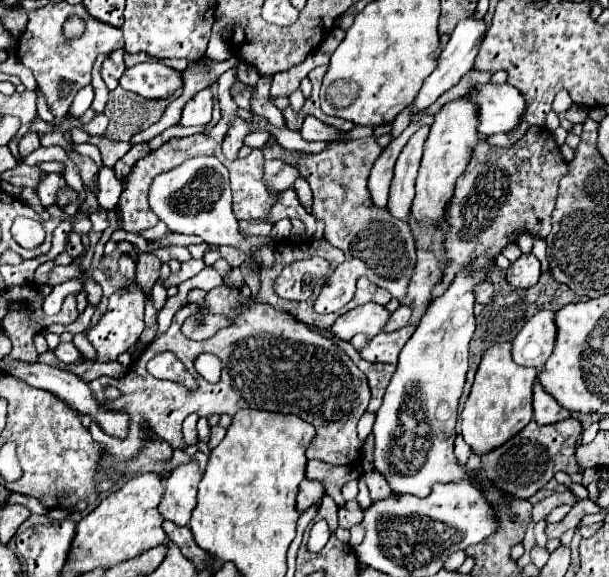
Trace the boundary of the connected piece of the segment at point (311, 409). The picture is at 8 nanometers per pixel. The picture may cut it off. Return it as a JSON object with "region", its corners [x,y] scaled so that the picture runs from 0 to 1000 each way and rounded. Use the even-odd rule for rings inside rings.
{"region":[[[358,496],[342,506],[338,520],[342,520],[345,534],[358,544],[381,544],[381,565],[365,568],[355,582],[342,586],[338,593],[315,593],[296,575],[302,551],[312,548],[315,541],[322,541],[319,527],[305,527],[305,530],[299,530],[296,541],[286,544],[279,568],[266,582],[256,582],[256,589],[246,593],[204,655],[167,652],[167,655],[148,662],[166,704],[184,711],[207,711],[213,721],[213,742],[207,763],[174,756],[161,735],[151,730],[146,747],[154,766],[164,769],[171,797],[174,797],[161,811],[161,818],[174,821],[174,828],[158,839],[161,856],[174,856],[200,828],[194,804],[200,804],[200,801],[210,804],[210,801],[217,801],[217,794],[227,790],[233,766],[236,766],[233,759],[240,756],[233,749],[233,728],[259,759],[273,763],[282,776],[302,780],[305,766],[299,759],[299,731],[315,714],[325,721],[335,721],[335,724],[342,724],[348,718],[384,721],[397,707],[486,718],[496,728],[516,735],[516,742],[519,742],[519,759],[512,763],[512,773],[502,780],[506,794],[522,794],[522,797],[532,797],[539,804],[555,804],[555,808],[585,808],[588,804],[598,763],[588,759],[585,735],[588,735],[591,721],[601,714],[604,697],[608,697],[604,659],[598,655],[598,648],[565,614],[565,607],[558,607],[558,600],[552,600],[542,586],[535,586],[522,572],[512,572],[512,568],[486,558],[479,548],[450,537],[443,527],[414,523],[411,530],[401,530],[397,548],[388,548],[381,534],[391,530],[391,520],[388,520],[391,513],[394,513],[394,503],[374,503],[371,496]],[[269,607],[286,610],[302,627],[309,645],[325,659],[328,676],[309,679],[296,666],[286,666],[276,659],[259,659],[243,648],[240,627]],[[332,610],[348,610],[351,617],[358,617],[365,624],[368,638],[365,638],[365,659],[358,666],[338,662],[322,645],[319,624]],[[250,669],[253,669],[253,683],[236,679]],[[187,676],[197,676],[200,683],[190,686]],[[174,690],[176,695],[194,692],[186,698],[171,698]]]}

